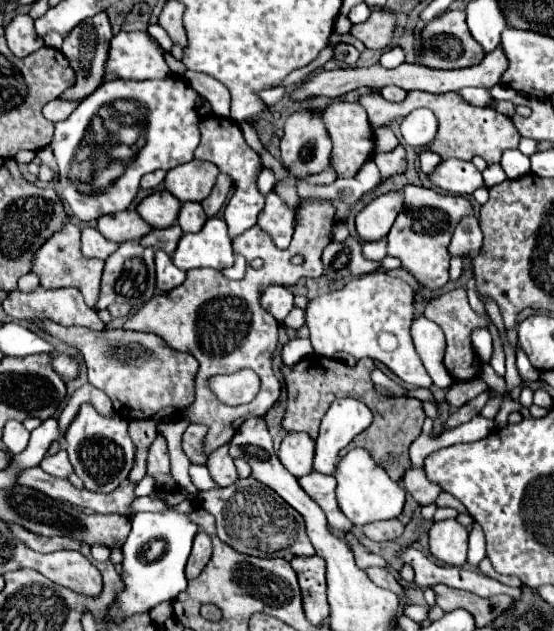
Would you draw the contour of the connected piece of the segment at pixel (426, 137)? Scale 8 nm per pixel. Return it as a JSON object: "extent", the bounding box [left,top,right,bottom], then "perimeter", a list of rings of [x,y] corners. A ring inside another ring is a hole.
{"extent":[402,109,438,147],"perimeter":[[[414,109],[408,113],[402,123],[402,137],[412,147],[424,147],[430,143],[438,131],[438,121],[430,109]]]}

